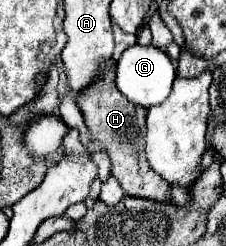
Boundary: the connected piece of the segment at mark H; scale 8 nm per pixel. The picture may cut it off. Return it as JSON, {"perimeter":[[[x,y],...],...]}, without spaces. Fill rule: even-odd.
{"perimeter":[[[114,65],[104,73],[104,77],[92,83],[80,93],[80,111],[86,119],[86,127],[96,141],[102,143],[104,151],[112,161],[112,175],[120,181],[122,189],[130,197],[144,197],[158,203],[170,201],[170,185],[164,183],[150,167],[144,157],[144,137],[146,137],[146,109],[130,103],[114,85]]]}

